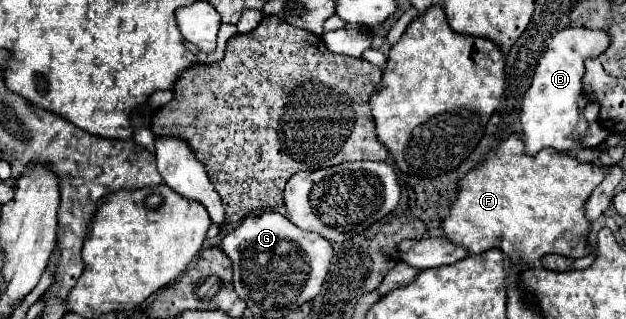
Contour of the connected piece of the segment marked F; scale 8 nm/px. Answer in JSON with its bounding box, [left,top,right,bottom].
[441,135,605,266]

